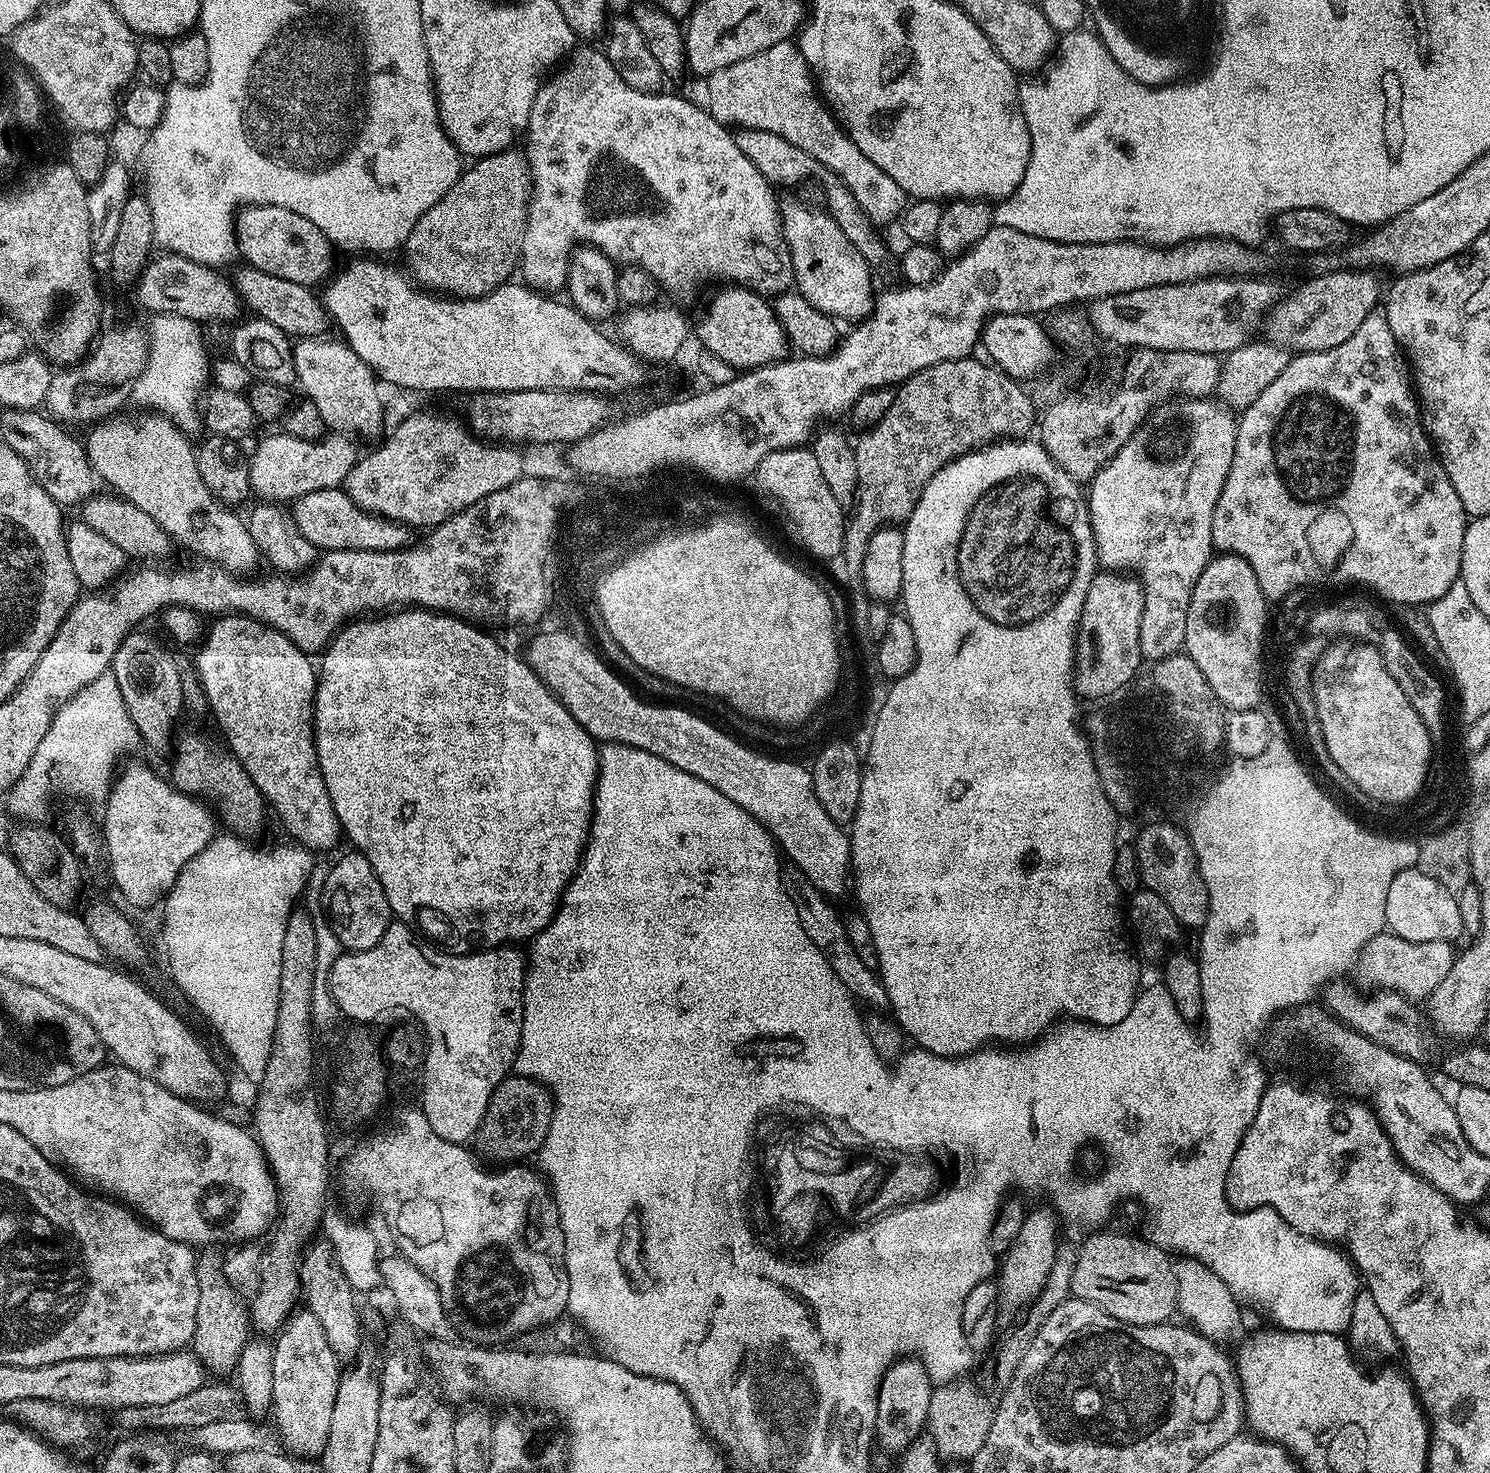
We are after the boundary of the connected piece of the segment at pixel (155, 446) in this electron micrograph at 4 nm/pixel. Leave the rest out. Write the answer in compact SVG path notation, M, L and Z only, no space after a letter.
M117 414L103 422L97 423L91 429L88 441L83 441L84 453L93 473L100 476L109 484L111 491L124 500L134 502L162 530L167 536L172 537L177 545L189 548L193 557L209 564L216 564L228 572L237 574L252 574L256 563L261 563L260 551L256 548L254 538L250 538L250 530L243 519L235 516L231 507L225 506L216 499L216 496L206 488L205 482L198 472L196 461L197 449L188 441L189 433L173 420L167 420L159 414L136 414L140 416L124 416Z

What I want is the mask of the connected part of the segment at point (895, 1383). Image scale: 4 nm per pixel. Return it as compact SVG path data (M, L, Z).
M901 1358L884 1372L876 1395L876 1430L874 1440L877 1445L884 1444L888 1452L899 1453L921 1435L922 1427L927 1425L930 1398L934 1391L934 1381L928 1375L926 1366L915 1358Z

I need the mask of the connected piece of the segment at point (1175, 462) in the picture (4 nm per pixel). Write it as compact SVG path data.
M1190 396L1165 400L1146 418L1146 422L1132 435L1130 442L1126 442L1126 446L1122 446L1122 450L1118 450L1118 454L1114 454L1114 458L1110 458L1110 462L1106 462L1106 466L1102 466L1102 470L1098 470L1098 474L1087 485L1086 499L1088 502L1088 513L1092 519L1092 529L1094 530L1097 561L1105 569L1127 570L1129 573L1135 574L1144 586L1144 613L1142 614L1142 630L1140 631L1140 655L1145 661L1164 660L1168 656L1177 655L1183 649L1184 635L1186 634L1186 610L1190 606L1190 594L1194 594L1194 582L1198 582L1198 574L1202 574L1202 570L1206 570L1206 566L1211 562L1214 555L1212 547L1214 506L1218 506L1218 498L1222 494L1222 486L1226 486L1226 474L1230 474L1230 466L1234 458L1234 446L1236 445L1237 423L1238 420L1234 415L1233 409L1216 398Z

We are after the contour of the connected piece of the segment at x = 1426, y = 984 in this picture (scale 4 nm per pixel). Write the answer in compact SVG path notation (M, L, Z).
M1385 930L1380 935L1370 938L1364 948L1360 949L1360 957L1356 959L1354 972L1360 975L1359 983L1365 989L1397 992L1410 1001L1424 1002L1434 990L1434 986L1438 986L1438 982L1446 978L1446 973L1456 961L1457 955L1457 949L1450 941L1432 939L1407 941L1406 938L1400 938Z

